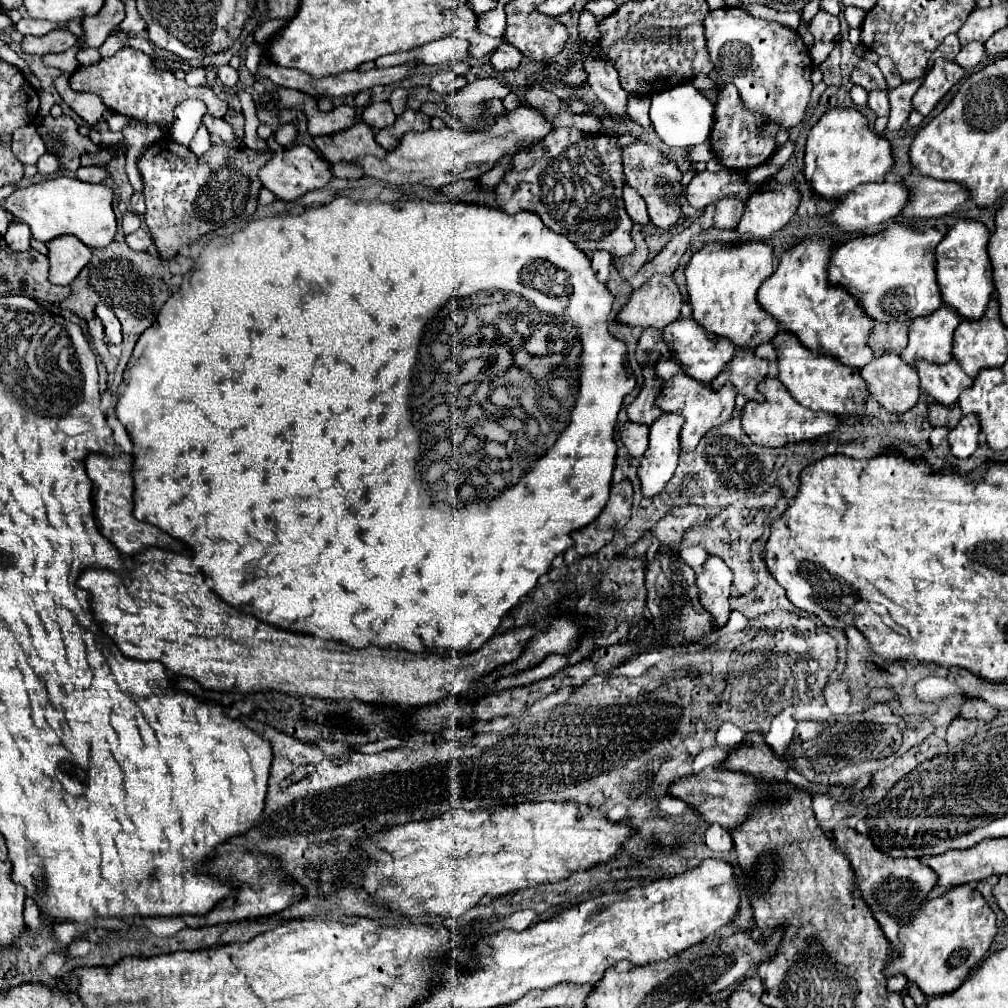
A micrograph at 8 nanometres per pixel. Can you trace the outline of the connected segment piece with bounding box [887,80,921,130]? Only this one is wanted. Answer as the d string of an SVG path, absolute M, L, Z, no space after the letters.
M921 80L915 82L903 82L899 88L889 90L889 104L891 104L891 114L889 114L889 124L887 130L899 130L903 122L911 114L911 98L917 92Z

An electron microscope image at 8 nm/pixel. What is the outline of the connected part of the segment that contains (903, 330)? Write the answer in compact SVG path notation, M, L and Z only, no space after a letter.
M875 322L873 332L869 336L869 346L873 350L895 350L895 348L905 348L907 346L907 326L909 322L899 322L899 324L883 324Z

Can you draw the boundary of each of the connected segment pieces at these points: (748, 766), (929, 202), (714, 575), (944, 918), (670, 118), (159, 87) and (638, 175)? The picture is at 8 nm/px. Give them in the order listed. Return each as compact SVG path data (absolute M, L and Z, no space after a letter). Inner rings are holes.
M749 732L745 738L745 746L733 750L725 762L727 770L743 770L755 774L765 782L785 782L785 770L789 766L791 754L787 754L787 758L777 758L765 744L761 732Z
M917 172L903 180L911 188L911 200L901 212L907 218L939 218L957 212L971 200L967 186L959 182L941 182Z
M709 556L703 564L703 572L697 576L699 600L703 608L713 616L715 626L723 626L729 620L729 594L733 572L719 556Z
M971 886L953 888L947 894L929 900L909 924L901 926L899 938L903 948L893 952L893 962L887 966L887 976L903 972L931 998L953 992L985 958L997 934L995 920L997 916L981 892Z
M691 82L677 84L651 98L651 122L659 138L673 148L689 148L709 140L713 128L713 104Z
M123 48L115 56L103 58L97 64L79 66L69 78L69 84L75 92L97 94L109 110L137 118L141 122L171 122L175 106L187 98L203 100L207 112L215 118L223 118L227 114L227 102L219 100L213 88L189 86L185 80L177 80L171 72L159 70L145 52L133 48Z
M637 140L631 146L625 146L621 150L623 156L623 172L627 178L627 184L631 188L635 188L647 202L647 210L649 210L649 218L657 228L671 228L673 224L679 222L679 218L683 216L681 208L671 208L671 202L683 202L683 192L681 192L681 172L677 170L677 166L667 160L657 148Z

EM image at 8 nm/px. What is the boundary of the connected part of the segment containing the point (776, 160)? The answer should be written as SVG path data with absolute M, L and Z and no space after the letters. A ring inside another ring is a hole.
M788 140L783 148L779 148L769 159L769 163L783 166L794 152L794 144Z

